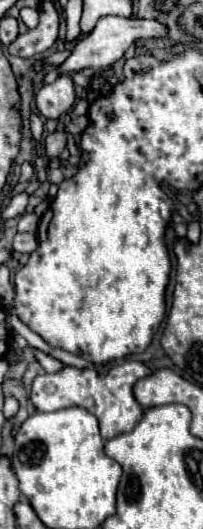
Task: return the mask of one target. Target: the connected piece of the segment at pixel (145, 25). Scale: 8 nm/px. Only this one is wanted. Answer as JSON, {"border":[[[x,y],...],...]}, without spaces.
{"border":[[[102,17],[94,31],[86,37],[82,37],[82,41],[76,41],[76,47],[72,51],[72,55],[54,71],[46,73],[44,81],[52,83],[58,73],[74,73],[86,67],[94,67],[94,69],[104,69],[104,67],[112,67],[118,59],[124,57],[124,53],[128,51],[128,47],[140,39],[166,39],[168,37],[168,27],[156,19],[140,19],[140,17]]]}

